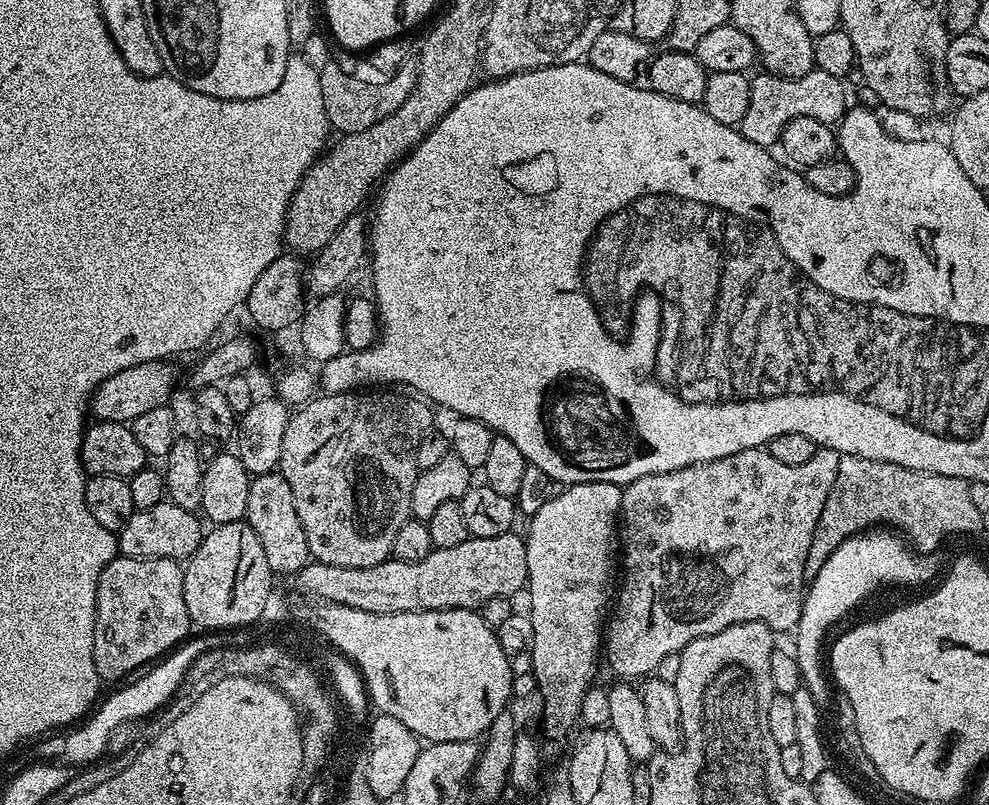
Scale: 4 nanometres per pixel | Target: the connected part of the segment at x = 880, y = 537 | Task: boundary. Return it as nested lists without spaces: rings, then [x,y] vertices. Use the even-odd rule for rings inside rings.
[[[869,530],[851,536],[842,542],[842,546],[838,546],[838,550],[834,550],[834,554],[830,554],[830,558],[826,558],[822,570],[818,570],[816,577],[807,585],[800,621],[794,629],[794,655],[802,670],[803,687],[814,693],[818,702],[824,702],[828,696],[828,684],[830,688],[830,680],[826,675],[824,635],[851,608],[858,607],[871,592],[887,584],[924,584],[927,580],[935,581],[936,571],[940,568],[938,557],[936,554],[921,554],[913,550],[895,531]]]

